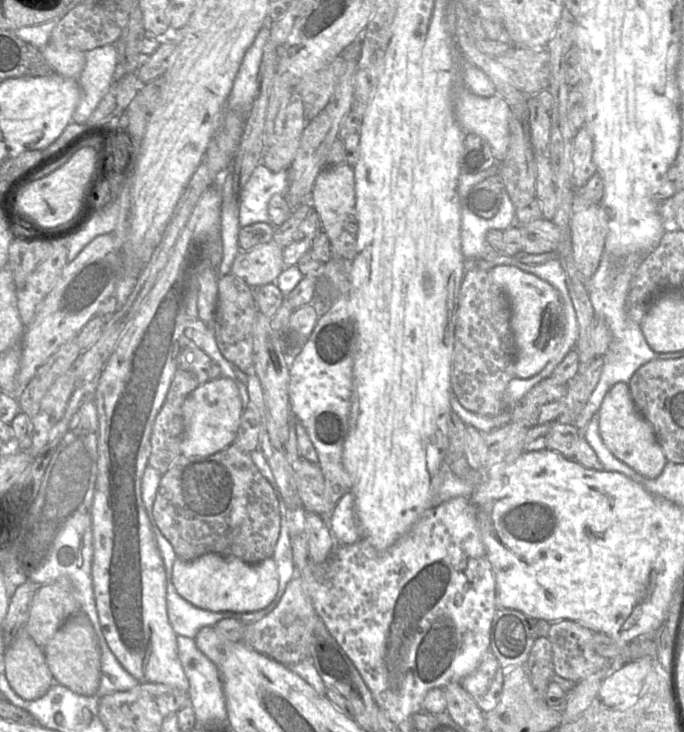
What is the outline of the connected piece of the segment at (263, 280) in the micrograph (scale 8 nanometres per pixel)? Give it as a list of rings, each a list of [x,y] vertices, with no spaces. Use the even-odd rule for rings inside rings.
[[[272,240],[236,256],[231,274],[242,279],[250,287],[258,287],[276,281],[285,269],[283,249]]]

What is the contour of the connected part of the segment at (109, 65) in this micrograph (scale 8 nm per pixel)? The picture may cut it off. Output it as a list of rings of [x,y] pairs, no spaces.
[[[115,44],[98,47],[84,54],[85,67],[78,78],[81,95],[72,121],[87,125],[89,117],[108,93],[113,81],[128,73],[118,62]]]

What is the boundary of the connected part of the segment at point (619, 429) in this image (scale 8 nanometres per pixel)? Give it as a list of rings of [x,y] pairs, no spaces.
[[[618,382],[609,389],[597,414],[600,436],[617,459],[649,479],[657,478],[662,473],[668,461],[652,425],[635,406],[627,383]]]

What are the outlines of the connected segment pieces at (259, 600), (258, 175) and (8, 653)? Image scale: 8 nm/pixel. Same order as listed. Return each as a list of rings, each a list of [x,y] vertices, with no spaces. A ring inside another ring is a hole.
[[[206,553],[193,560],[176,558],[172,583],[180,596],[191,604],[209,611],[252,612],[266,607],[275,597],[279,576],[274,559],[256,563],[216,553]]]
[[[263,163],[257,165],[249,180],[244,185],[240,192],[240,212],[239,223],[240,227],[246,227],[257,222],[266,222],[271,225],[272,221],[268,214],[268,204],[271,197],[275,194],[288,196],[289,200],[289,173],[288,170],[280,172],[272,172]]]
[[[24,627],[5,651],[4,673],[12,690],[22,699],[41,698],[55,683],[44,654]]]

